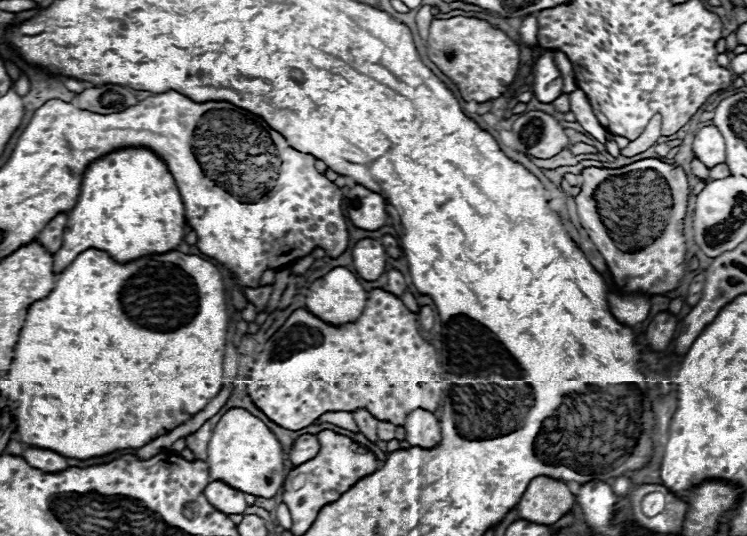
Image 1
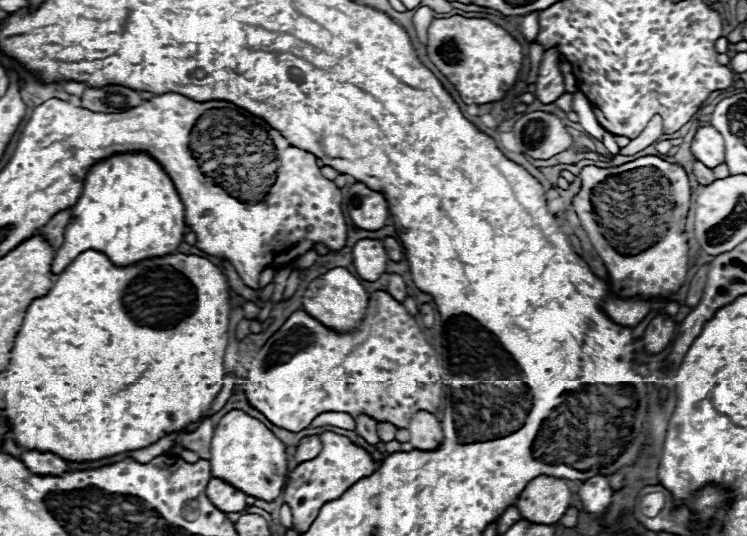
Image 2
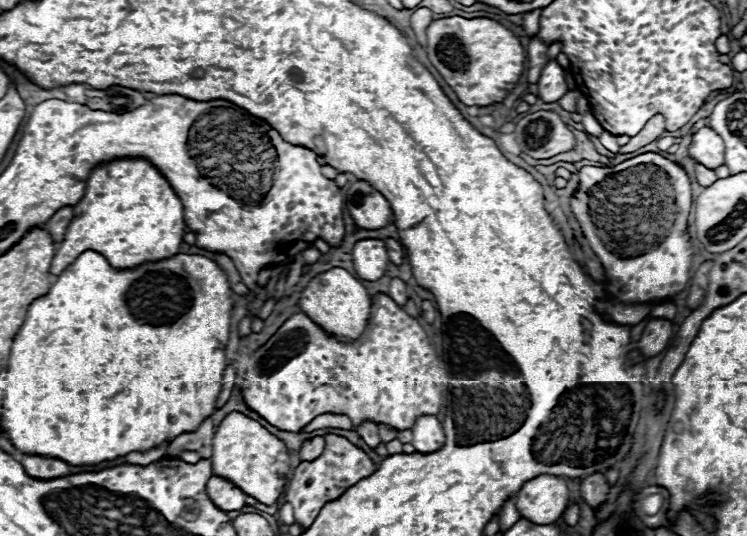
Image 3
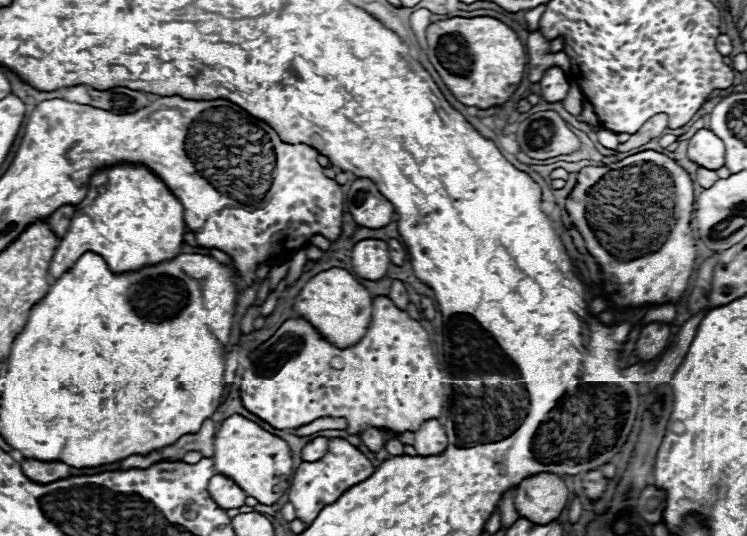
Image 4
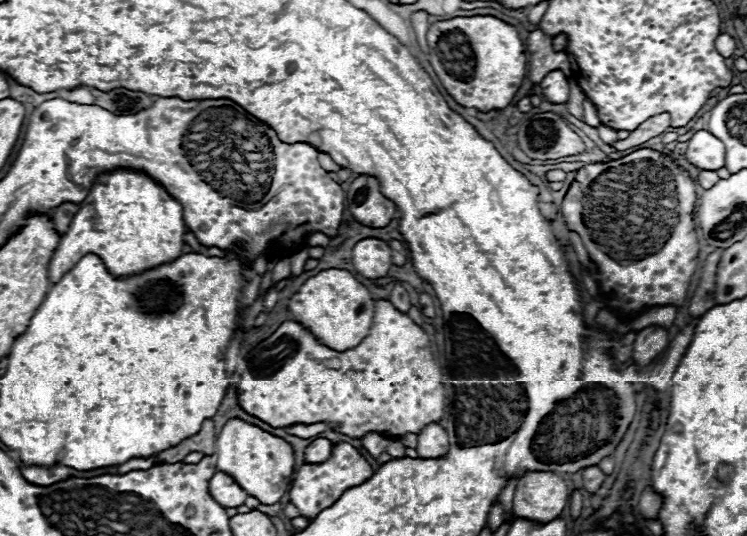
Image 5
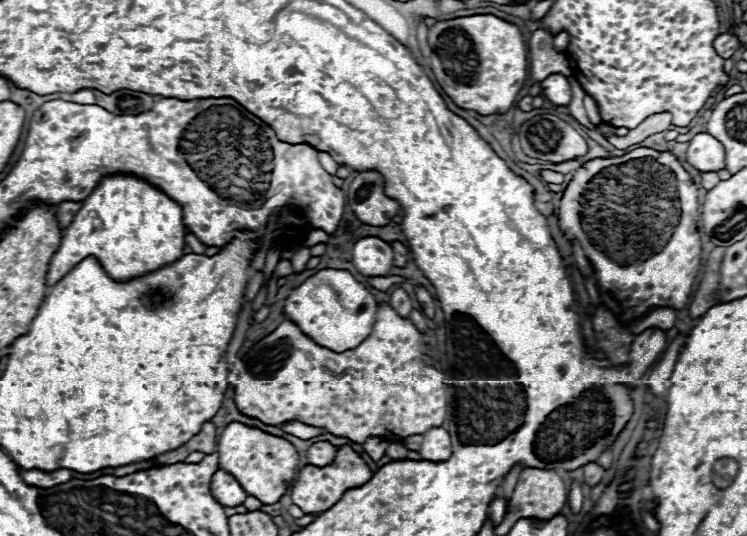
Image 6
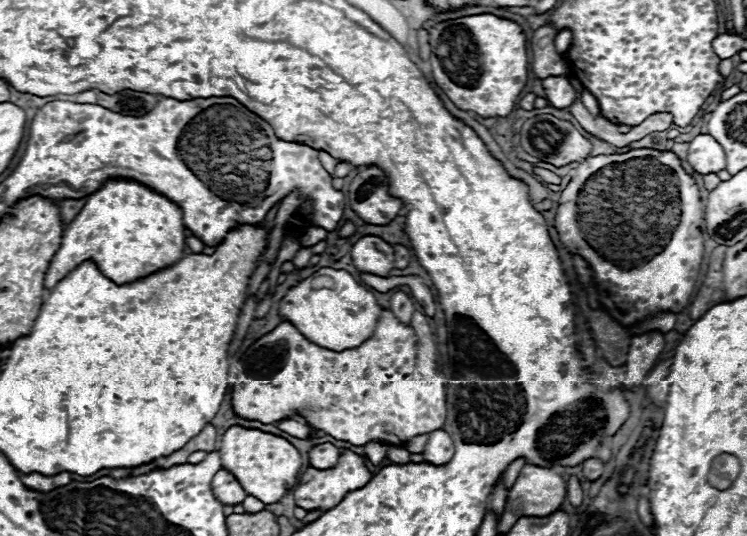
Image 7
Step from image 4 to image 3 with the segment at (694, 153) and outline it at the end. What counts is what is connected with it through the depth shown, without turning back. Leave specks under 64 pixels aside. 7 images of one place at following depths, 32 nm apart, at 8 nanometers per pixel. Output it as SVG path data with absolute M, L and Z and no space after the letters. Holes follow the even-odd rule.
M708 126L700 128L692 136L692 144L688 152L696 162L700 162L702 166L710 170L724 164L724 140Z

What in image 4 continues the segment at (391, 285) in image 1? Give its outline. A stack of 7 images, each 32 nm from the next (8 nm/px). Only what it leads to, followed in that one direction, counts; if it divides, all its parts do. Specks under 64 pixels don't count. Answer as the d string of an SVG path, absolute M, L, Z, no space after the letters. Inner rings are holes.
M392 280L392 286L390 286L390 300L398 306L398 308L402 308L402 310L406 310L406 306L408 306L408 298L406 298L406 288L404 288L404 282L400 282L400 280Z

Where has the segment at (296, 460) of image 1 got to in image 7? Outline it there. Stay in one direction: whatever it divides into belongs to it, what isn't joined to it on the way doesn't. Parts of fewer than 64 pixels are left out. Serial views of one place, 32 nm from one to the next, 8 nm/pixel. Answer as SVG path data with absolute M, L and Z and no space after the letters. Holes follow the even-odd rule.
M326 442L326 444L312 446L312 450L308 452L308 460L310 460L310 466L324 470L324 468L332 468L336 464L338 454L340 454L340 450Z

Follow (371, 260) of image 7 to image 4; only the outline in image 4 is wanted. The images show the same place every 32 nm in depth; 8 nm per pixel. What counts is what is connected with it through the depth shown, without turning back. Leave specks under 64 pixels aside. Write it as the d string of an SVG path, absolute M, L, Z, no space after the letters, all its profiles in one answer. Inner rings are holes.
M360 240L352 248L352 266L360 278L380 280L390 266L388 244L384 240Z

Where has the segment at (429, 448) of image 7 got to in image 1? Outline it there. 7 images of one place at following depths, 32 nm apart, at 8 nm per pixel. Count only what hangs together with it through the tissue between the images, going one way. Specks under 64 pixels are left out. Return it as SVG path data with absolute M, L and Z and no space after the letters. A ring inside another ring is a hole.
M416 408L406 418L406 440L412 446L420 448L434 448L440 442L440 424L432 412Z

